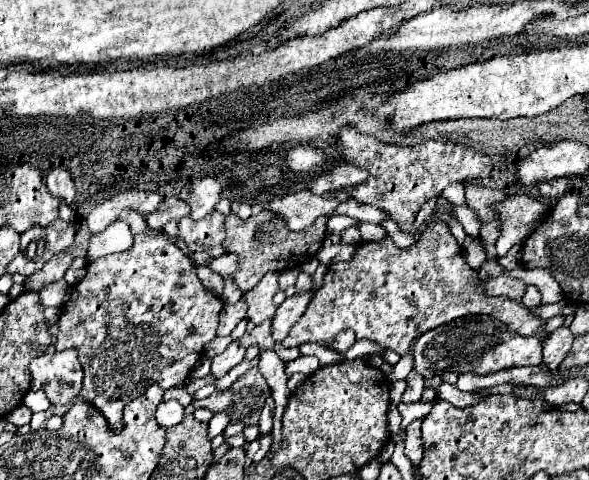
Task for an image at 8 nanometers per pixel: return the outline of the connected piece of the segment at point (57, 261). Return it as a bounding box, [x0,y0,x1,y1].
[25,252,73,292]

